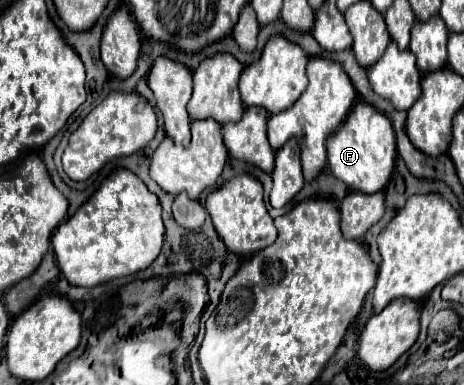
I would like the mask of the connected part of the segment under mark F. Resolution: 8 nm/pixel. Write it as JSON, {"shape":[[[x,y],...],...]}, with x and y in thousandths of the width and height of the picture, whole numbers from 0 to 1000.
{"shape":[[[769,262],[748,299],[744,319],[705,361],[705,423],[726,465],[735,465],[756,496],[808,501],[821,496],[851,434],[851,345],[843,314],[787,262]]]}

